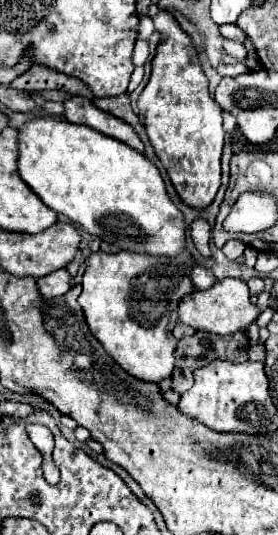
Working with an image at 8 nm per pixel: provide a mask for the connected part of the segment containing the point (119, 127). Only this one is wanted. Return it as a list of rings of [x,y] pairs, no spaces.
[[[75,96],[65,104],[65,118],[73,124],[85,124],[105,136],[111,136],[115,140],[121,140],[125,142],[127,146],[131,146],[133,150],[145,154],[145,148],[143,148],[143,142],[139,140],[139,136],[135,134],[135,130],[131,126],[127,126],[123,120],[99,110],[97,106],[91,104],[91,100],[87,98],[81,98],[81,96]]]

